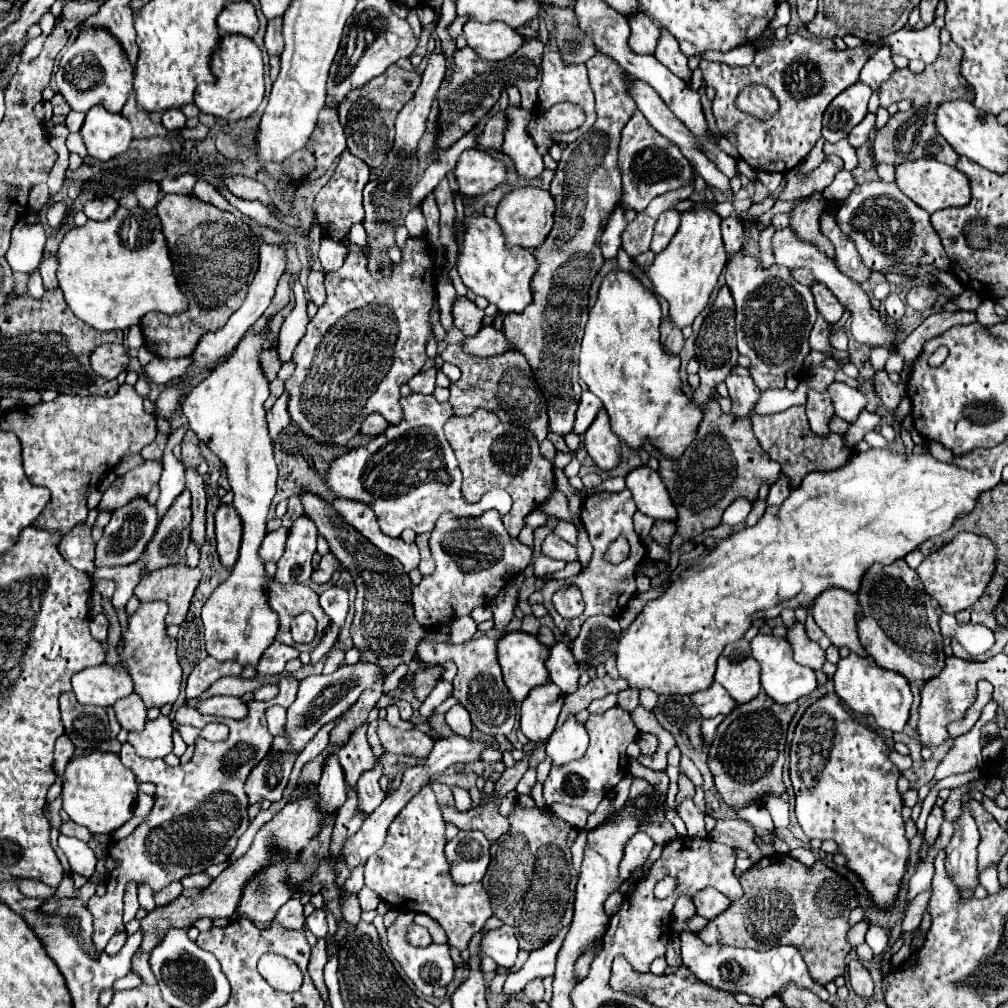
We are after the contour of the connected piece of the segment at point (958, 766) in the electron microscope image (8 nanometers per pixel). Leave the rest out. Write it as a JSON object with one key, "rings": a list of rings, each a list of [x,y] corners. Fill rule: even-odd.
{"rings":[[[990,700],[990,702],[986,704],[986,708],[982,710],[982,716],[980,716],[980,720],[974,724],[974,728],[972,728],[970,732],[966,732],[966,734],[962,734],[962,736],[958,736],[958,738],[954,740],[952,750],[950,750],[950,752],[946,754],[946,758],[940,762],[940,766],[938,766],[938,770],[936,770],[933,779],[918,790],[919,802],[912,808],[911,814],[911,819],[913,821],[917,821],[921,812],[922,802],[931,788],[939,780],[946,778],[946,776],[950,776],[950,774],[970,772],[970,770],[974,770],[974,768],[982,762],[982,754],[980,754],[980,750],[982,750],[980,730],[982,730],[984,724],[988,724],[988,722],[996,716],[996,710],[998,710],[998,706]]]}

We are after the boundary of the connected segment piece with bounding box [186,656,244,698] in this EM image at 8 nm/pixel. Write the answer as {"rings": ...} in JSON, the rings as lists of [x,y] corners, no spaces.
{"rings":[[[204,658],[194,666],[194,670],[188,676],[186,682],[186,696],[198,698],[202,692],[206,692],[218,678],[224,676],[238,676],[244,668],[238,662],[218,662],[214,658]]]}

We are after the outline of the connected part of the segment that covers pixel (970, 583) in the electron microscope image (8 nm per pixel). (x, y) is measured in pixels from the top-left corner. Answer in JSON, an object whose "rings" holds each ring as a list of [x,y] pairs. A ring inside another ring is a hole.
{"rings":[[[960,532],[952,542],[926,556],[924,562],[916,568],[916,572],[926,592],[940,604],[940,608],[948,614],[956,614],[964,608],[970,608],[982,596],[994,572],[994,562],[996,562],[996,552],[990,540],[970,532]]]}

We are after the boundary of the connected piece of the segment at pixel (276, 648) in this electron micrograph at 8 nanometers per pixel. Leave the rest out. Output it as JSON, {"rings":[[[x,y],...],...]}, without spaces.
{"rings":[[[274,642],[262,654],[262,658],[258,662],[258,674],[280,674],[280,672],[284,672],[286,662],[292,658],[298,658],[298,654],[300,652],[294,646]]]}

